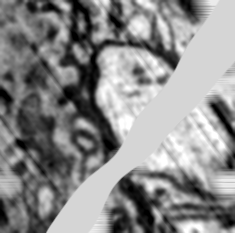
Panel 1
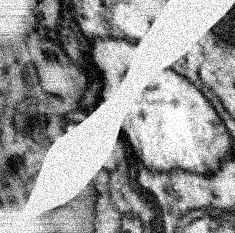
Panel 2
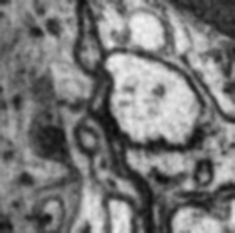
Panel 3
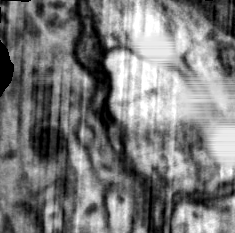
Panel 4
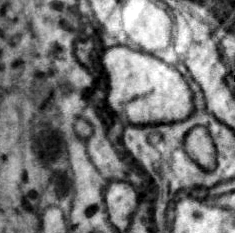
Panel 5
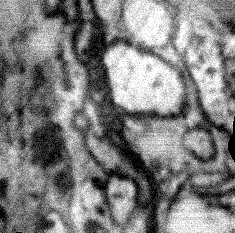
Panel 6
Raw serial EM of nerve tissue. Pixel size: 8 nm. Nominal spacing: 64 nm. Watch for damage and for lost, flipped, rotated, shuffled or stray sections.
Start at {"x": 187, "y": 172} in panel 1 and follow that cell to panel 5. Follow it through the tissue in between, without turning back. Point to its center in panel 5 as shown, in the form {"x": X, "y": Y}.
{"x": 146, "y": 92}

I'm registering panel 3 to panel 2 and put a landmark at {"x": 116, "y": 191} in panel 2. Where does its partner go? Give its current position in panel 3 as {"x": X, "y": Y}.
{"x": 100, "y": 176}

